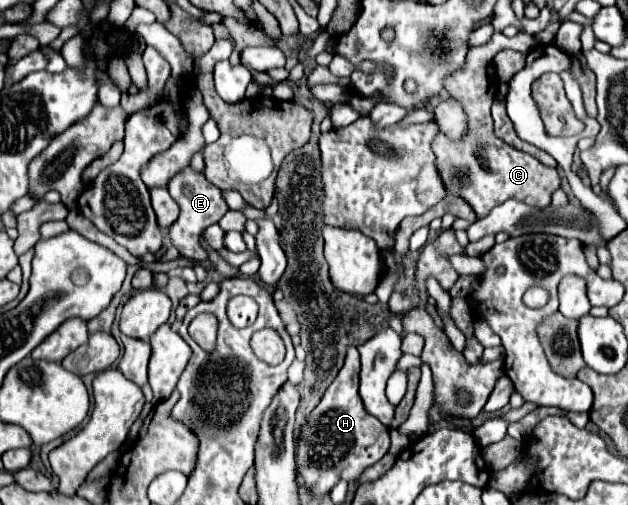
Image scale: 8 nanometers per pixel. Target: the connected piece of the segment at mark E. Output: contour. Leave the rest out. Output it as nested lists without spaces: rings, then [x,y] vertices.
[[[190,165],[184,167],[182,171],[178,171],[168,181],[168,191],[170,191],[172,199],[180,205],[180,217],[170,227],[170,239],[172,239],[174,247],[180,251],[180,257],[184,257],[184,259],[190,259],[190,261],[206,261],[208,259],[208,253],[200,245],[200,233],[208,225],[218,223],[220,217],[228,211],[226,201],[222,197],[222,191],[218,187],[214,187],[210,181],[206,181],[204,175],[200,171],[194,171]]]

